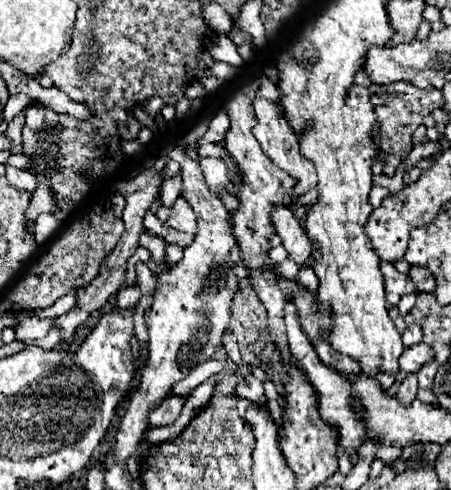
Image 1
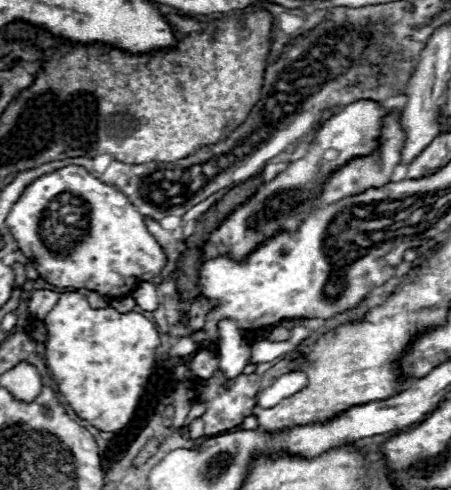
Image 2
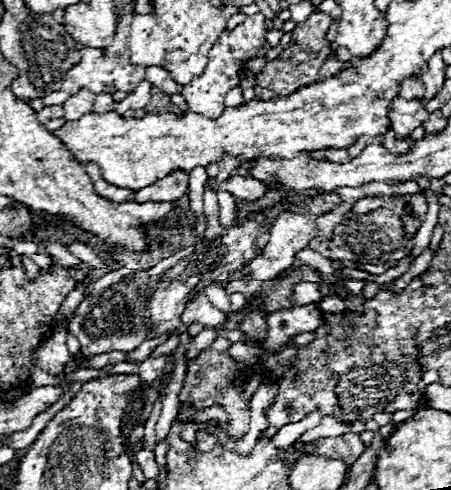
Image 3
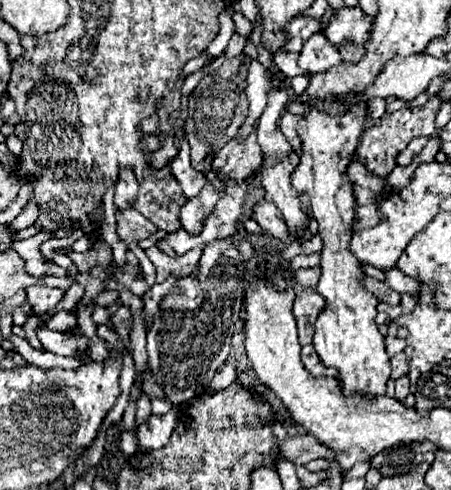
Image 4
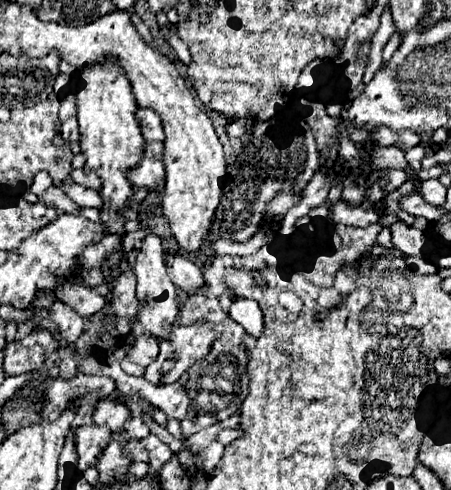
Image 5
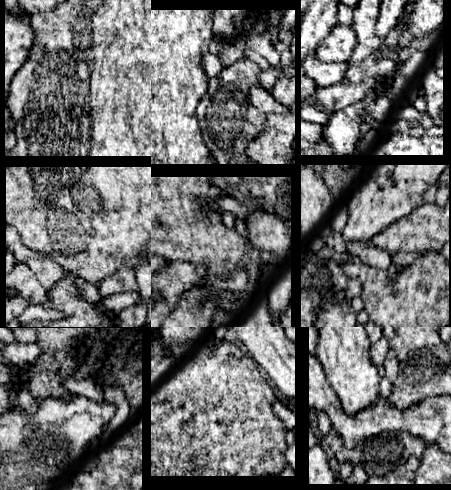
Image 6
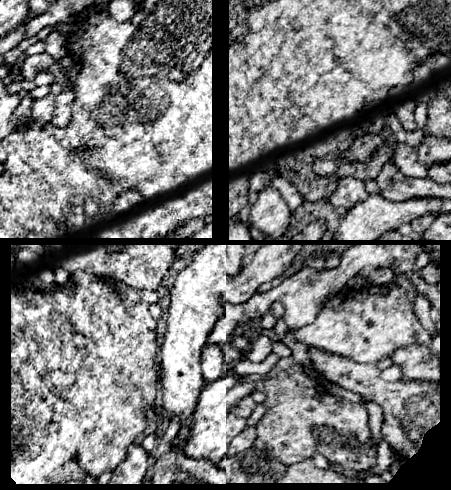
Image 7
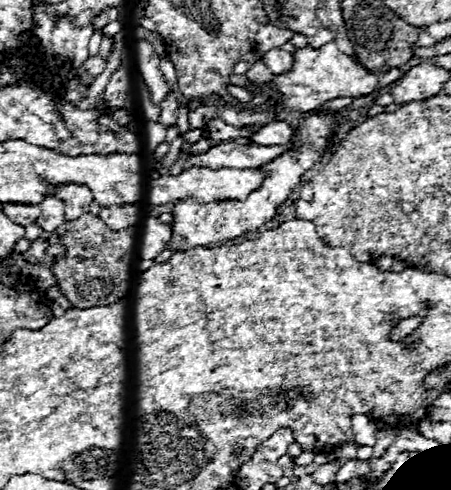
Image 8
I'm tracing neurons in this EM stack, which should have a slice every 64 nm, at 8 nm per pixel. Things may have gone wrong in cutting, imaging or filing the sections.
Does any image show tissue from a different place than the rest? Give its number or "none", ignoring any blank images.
2

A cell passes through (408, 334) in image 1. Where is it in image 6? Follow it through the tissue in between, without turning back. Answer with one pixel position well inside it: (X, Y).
(374, 331)

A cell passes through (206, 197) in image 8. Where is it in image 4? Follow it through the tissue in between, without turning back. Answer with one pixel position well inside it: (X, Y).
(279, 161)

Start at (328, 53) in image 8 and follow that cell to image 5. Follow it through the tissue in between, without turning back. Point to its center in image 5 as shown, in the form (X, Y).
(110, 138)

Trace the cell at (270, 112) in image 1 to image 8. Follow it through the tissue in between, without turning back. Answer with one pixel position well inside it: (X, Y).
(116, 218)

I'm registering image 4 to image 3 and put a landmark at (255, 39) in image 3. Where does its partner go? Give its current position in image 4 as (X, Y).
(428, 176)

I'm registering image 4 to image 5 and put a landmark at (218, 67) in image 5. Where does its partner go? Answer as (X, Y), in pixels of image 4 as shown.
(249, 429)

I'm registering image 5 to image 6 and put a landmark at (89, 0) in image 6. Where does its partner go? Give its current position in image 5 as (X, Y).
(351, 488)

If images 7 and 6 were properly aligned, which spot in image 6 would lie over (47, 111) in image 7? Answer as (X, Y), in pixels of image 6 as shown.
(27, 277)

